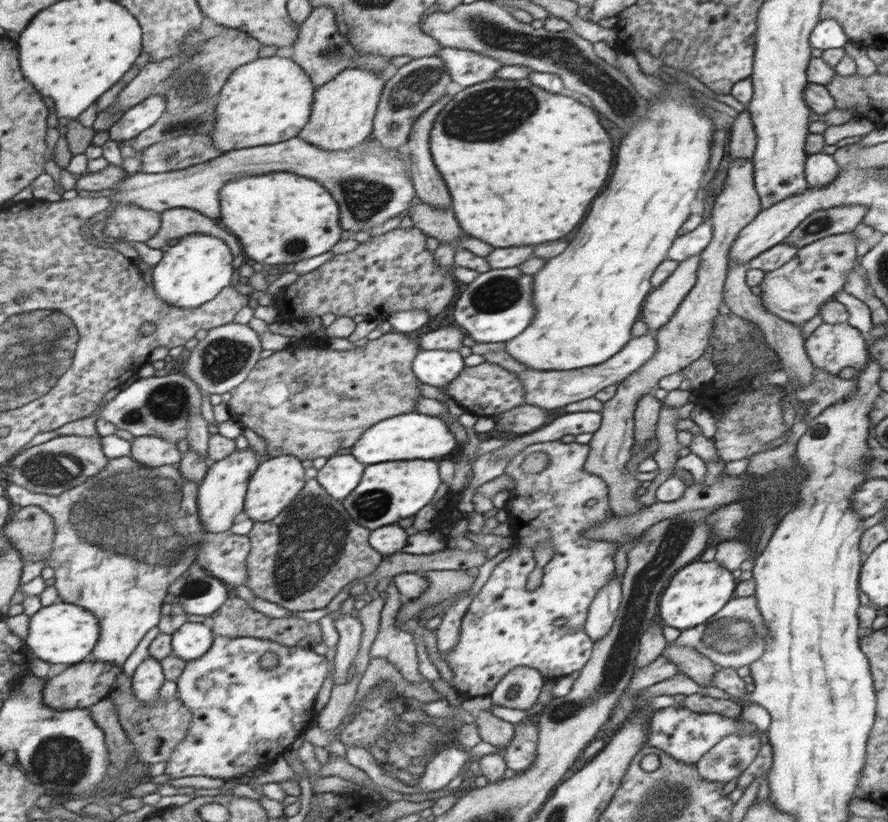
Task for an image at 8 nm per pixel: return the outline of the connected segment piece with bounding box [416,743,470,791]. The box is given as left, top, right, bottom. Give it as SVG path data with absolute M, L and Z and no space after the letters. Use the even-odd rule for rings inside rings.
M448 743L443 749L431 756L424 765L424 772L419 776L416 787L419 790L435 791L443 788L457 774L465 760L469 758L465 748L459 748L454 743Z

